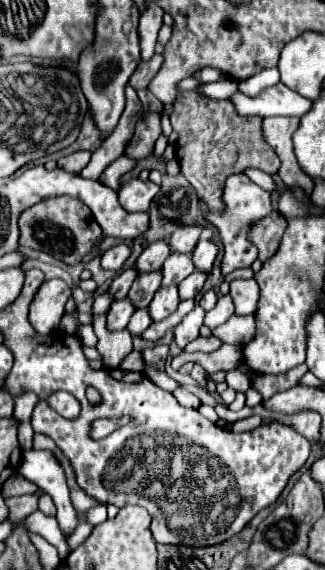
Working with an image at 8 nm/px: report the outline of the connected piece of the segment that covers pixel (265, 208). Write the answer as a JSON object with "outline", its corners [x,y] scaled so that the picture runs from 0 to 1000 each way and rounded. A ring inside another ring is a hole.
{"outline":[[[711,307],[692,321],[692,335],[686,335],[686,353],[692,353],[692,370],[686,374],[649,374],[643,363],[631,356],[618,356],[637,384],[674,402],[680,423],[692,430],[692,447],[686,447],[686,461],[680,461],[680,475],[686,482],[705,482],[711,475],[735,472],[735,468],[772,468],[772,461],[791,454],[791,437],[760,423],[760,409],[772,391],[785,391],[791,384],[809,384],[834,374],[834,342],[803,332],[797,325],[785,325],[760,307]]]}

